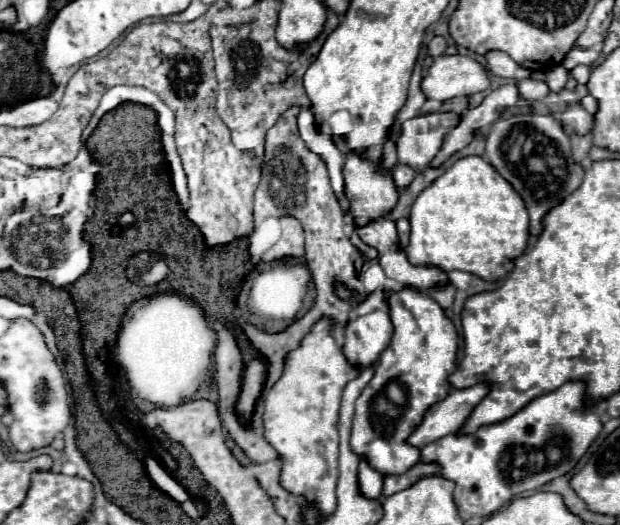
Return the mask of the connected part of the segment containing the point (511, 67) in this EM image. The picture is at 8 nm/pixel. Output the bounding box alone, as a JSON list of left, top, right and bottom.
[485,50,531,80]

